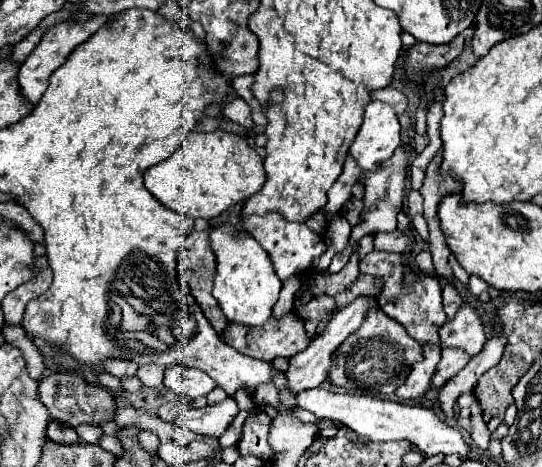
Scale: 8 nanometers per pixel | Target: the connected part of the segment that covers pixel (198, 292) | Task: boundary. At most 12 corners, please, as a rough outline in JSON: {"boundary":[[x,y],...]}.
{"boundary":[[208,232],[186,236],[178,274],[212,328],[228,326],[212,296],[216,272]]}

